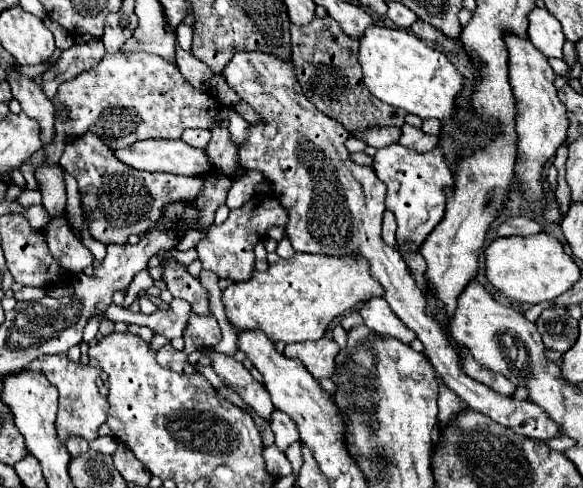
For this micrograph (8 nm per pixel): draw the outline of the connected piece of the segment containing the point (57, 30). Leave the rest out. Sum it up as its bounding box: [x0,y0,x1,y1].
[43,18,73,50]

